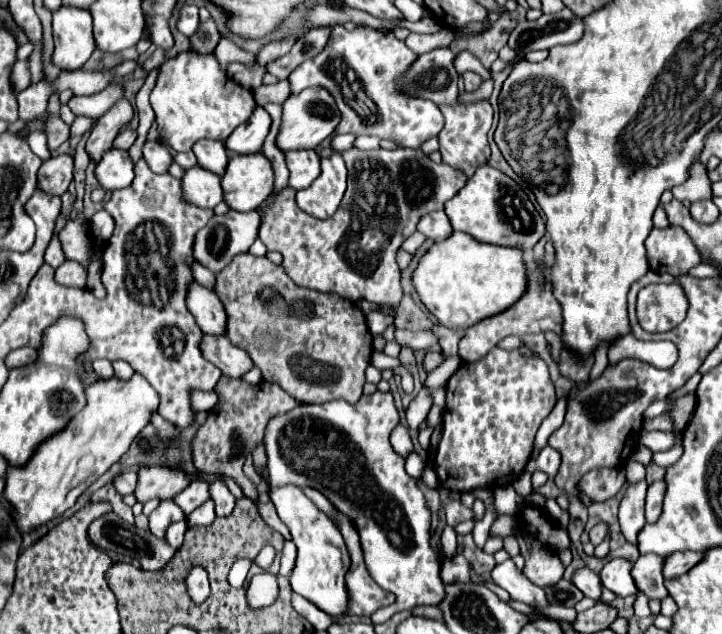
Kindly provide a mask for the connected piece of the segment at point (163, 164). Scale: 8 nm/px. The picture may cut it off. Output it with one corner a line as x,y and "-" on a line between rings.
146,141
142,147
142,157
154,173
166,173
168,165
172,163
170,151
160,141

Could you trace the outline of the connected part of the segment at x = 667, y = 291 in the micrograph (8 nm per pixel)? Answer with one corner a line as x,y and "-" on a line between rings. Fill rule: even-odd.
650,285
637,296
636,315
640,327
650,333
664,333
680,325
688,313
688,299
682,285

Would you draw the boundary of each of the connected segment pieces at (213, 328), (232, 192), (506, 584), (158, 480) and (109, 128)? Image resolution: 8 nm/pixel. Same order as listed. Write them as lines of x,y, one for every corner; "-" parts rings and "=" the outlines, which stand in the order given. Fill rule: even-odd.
192,283
188,293
188,309
196,317
196,323
204,335
226,337
224,329
228,325
228,315
224,313
224,305
214,291
=
262,153
230,155
228,169
220,177
224,203
234,211
254,211
270,195
272,181
272,165
=
506,559
492,569
492,579
496,585
506,589
514,601
522,601
534,609
546,609
550,603
542,587
528,581
520,571
516,571
514,561
=
144,465
138,471
138,487
134,495
138,501
146,503
148,499
172,499
180,489
190,483
190,473
184,469
168,469
162,465
=
120,99
110,111
106,111
92,129
92,135
86,141
86,151
94,161
100,161
102,153
112,147
112,141
120,133
120,129
128,127
134,117
134,109
128,99

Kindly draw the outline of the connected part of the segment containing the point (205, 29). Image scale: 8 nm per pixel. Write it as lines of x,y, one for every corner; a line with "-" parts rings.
210,17
210,19
204,21
204,23
198,27
198,31
190,37
190,43
192,43
194,51
198,51
198,53
212,53
214,47
216,47
216,43
218,43
218,37
220,37
218,27
216,27
214,19

